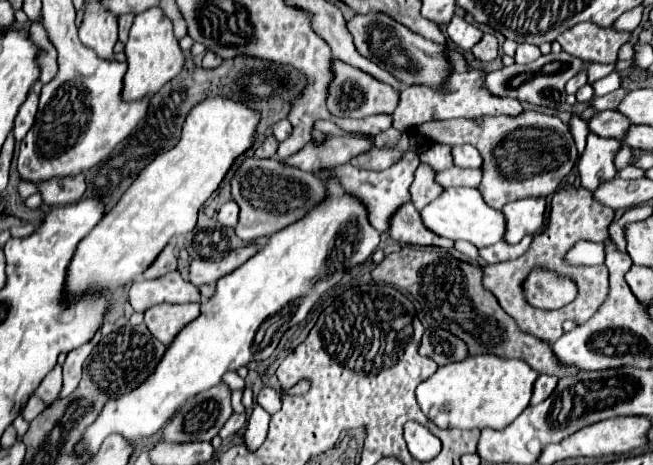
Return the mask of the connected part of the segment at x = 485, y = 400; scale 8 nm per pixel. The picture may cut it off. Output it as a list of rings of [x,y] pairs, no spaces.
[[[493,354],[469,355],[459,363],[439,367],[435,375],[423,381],[417,387],[417,401],[421,411],[437,427],[503,429],[529,405],[537,375],[537,371],[519,359],[505,359]]]

